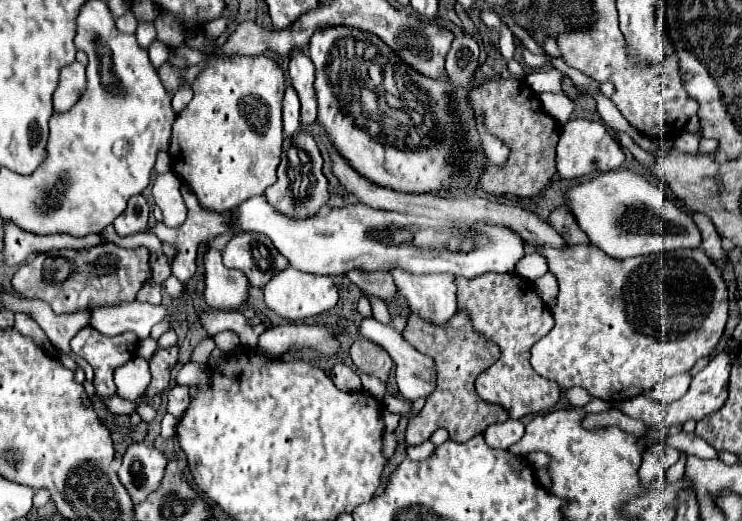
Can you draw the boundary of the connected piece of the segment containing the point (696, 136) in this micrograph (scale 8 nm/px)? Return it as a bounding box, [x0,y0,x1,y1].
[674,131,700,153]

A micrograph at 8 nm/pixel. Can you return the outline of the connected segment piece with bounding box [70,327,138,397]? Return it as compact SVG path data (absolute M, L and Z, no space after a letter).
M84 327L70 341L70 349L74 355L86 359L94 369L94 387L100 397L116 395L114 385L114 369L128 363L136 353L138 337L128 331L116 337L96 335L90 327Z

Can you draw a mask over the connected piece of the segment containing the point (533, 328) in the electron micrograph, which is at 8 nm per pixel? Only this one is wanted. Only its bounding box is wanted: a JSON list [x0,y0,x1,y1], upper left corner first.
[456,273,560,419]

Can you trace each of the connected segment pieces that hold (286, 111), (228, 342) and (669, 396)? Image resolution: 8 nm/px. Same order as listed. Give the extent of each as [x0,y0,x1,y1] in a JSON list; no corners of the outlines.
[[282,87,300,135],[213,331,240,351],[646,373,692,403]]

